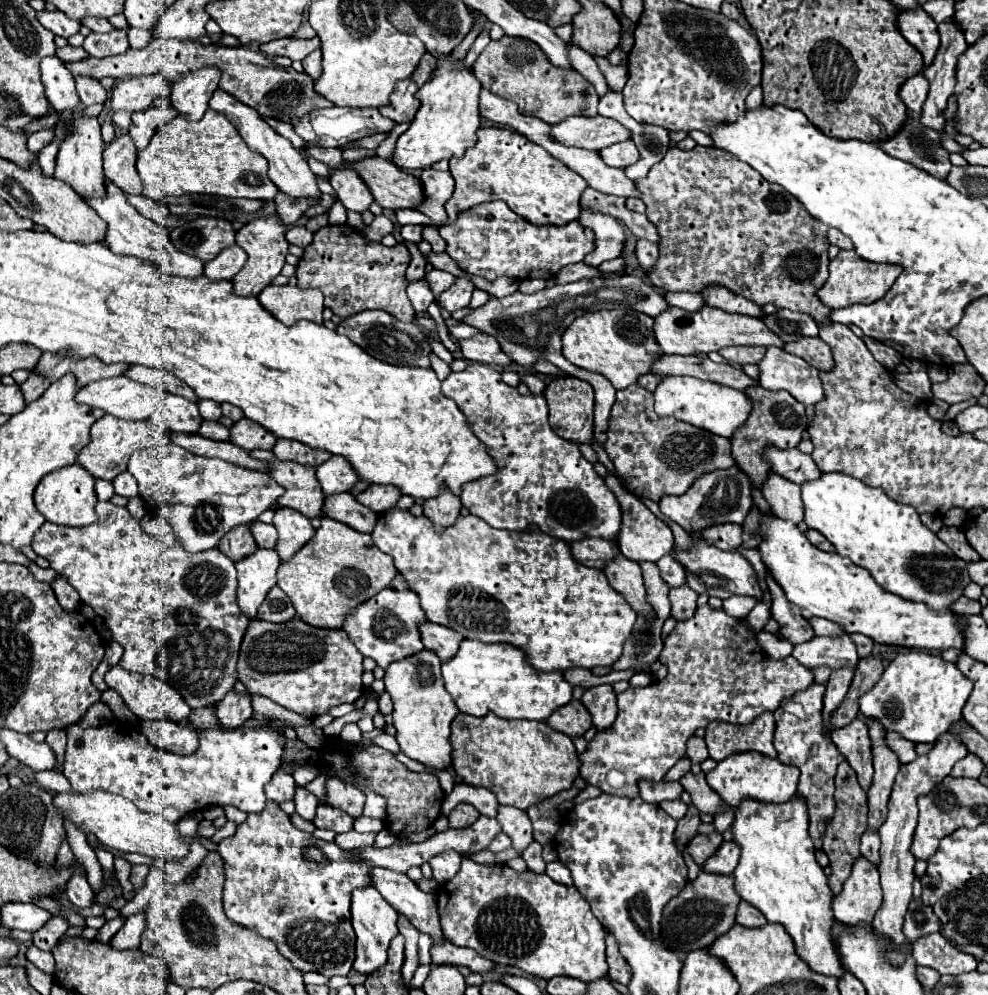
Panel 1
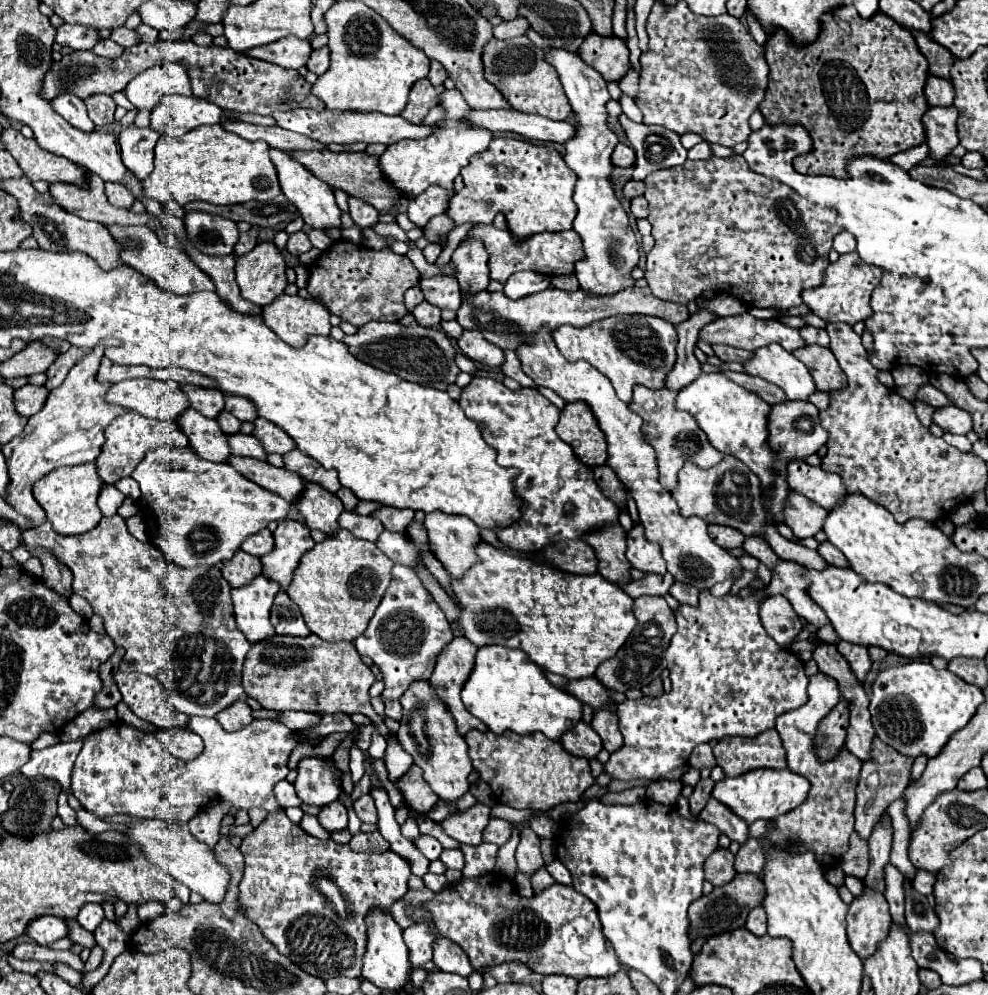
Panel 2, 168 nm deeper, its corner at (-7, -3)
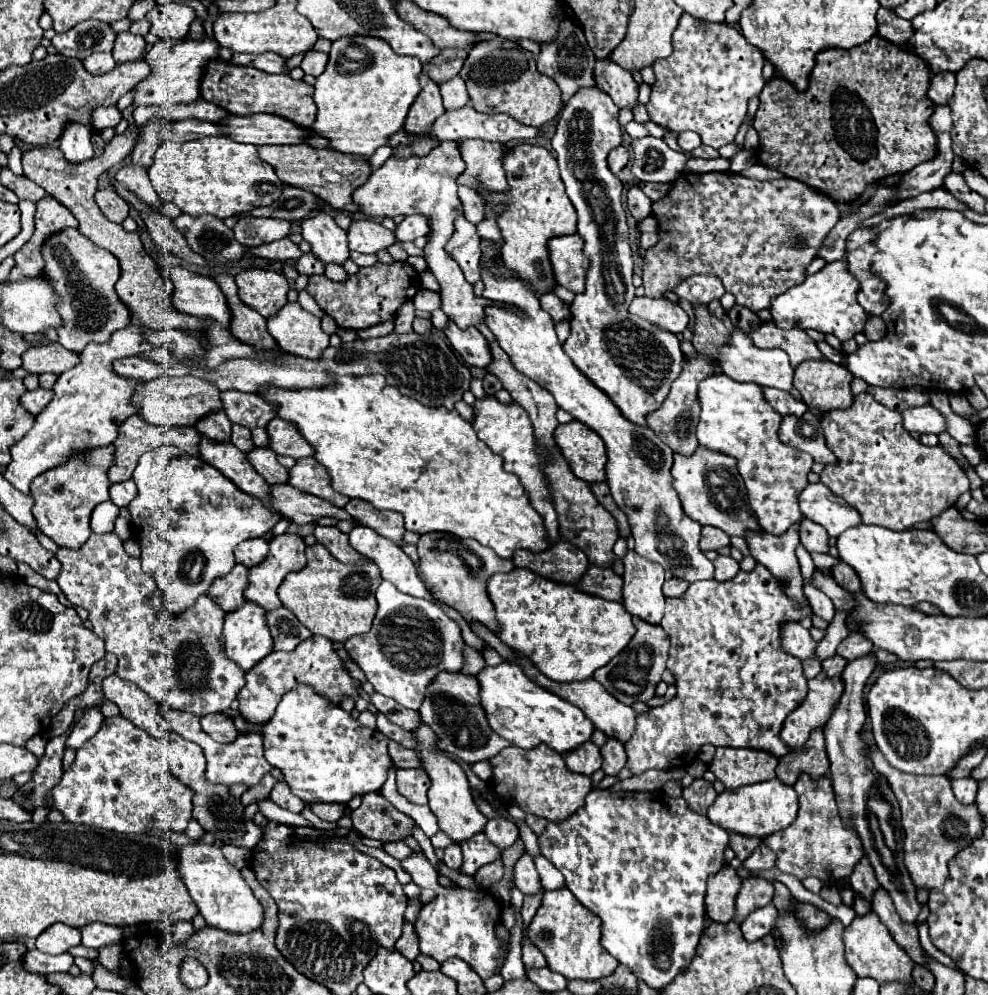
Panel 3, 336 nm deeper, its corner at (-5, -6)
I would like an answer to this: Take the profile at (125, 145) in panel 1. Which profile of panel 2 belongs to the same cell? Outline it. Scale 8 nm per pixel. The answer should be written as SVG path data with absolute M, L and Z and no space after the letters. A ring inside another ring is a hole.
M105 183L105 195L109 197L109 203L113 207L129 209L135 201L135 197L123 185L117 185L117 183Z

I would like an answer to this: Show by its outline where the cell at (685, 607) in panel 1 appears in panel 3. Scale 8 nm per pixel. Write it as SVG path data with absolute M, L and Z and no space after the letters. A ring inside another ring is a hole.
M671 578L671 580L667 580L667 582L663 584L663 594L675 598L675 596L683 596L687 588L689 588L687 582L683 582L683 580L679 580L679 578Z

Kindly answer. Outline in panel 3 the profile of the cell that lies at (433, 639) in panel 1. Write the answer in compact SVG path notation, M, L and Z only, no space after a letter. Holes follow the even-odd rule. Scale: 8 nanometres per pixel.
M447 670L439 672L435 680L427 686L419 714L423 722L427 722L433 728L433 732L439 736L439 746L459 756L467 764L489 760L495 754L499 754L503 748L511 746L511 742L499 738L487 726L487 718L483 714L483 708L479 706L479 684L471 674L447 672Z

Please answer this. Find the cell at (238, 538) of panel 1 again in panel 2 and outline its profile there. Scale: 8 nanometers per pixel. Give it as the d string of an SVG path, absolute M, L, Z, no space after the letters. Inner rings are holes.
M237 551L233 555L233 559L225 561L221 565L221 573L225 575L227 583L237 589L245 583L251 583L253 577L261 575L261 561L249 553L243 553L243 551Z

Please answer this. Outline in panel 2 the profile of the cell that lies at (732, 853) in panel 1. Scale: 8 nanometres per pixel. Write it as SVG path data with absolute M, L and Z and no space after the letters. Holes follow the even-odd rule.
M749 839L745 845L741 845L737 857L735 857L735 871L737 873L761 873L765 865L765 855L757 839Z

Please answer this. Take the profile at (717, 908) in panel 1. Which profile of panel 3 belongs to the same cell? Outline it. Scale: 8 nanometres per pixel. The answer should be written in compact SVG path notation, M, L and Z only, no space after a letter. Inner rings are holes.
M745 878L735 900L735 916L739 922L747 918L753 910L767 906L773 898L773 884L765 878Z

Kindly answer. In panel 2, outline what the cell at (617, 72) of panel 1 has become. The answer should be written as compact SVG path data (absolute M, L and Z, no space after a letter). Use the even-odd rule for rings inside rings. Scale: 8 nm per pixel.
M623 95L623 97L621 97L621 107L623 107L623 113L625 113L631 121L635 121L635 123L643 123L643 119L641 119L641 111L639 111L639 107L635 105L635 101L633 101L631 97Z

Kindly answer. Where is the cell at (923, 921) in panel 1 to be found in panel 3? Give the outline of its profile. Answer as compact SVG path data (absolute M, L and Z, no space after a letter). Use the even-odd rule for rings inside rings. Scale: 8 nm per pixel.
M873 654L853 660L843 670L843 684L845 692L839 700L839 706L835 708L835 714L825 724L823 734L827 742L827 756L831 762L831 780L837 794L837 802L841 806L843 820L847 824L853 824L857 828L857 834L863 842L863 848L869 854L869 860L875 868L879 884L885 886L885 890L891 894L897 914L905 924L915 924L917 916L921 912L921 904L917 902L917 888L907 874L907 868L903 864L903 828L901 828L901 814L899 814L899 802L887 784L883 776L863 756L863 740L859 736L863 722L865 722L865 708L863 708L863 686L873 672L877 660Z

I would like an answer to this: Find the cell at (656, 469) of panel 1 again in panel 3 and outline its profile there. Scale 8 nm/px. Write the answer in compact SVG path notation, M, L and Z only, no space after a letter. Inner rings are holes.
M697 356L697 358L689 358L689 362L683 366L681 376L673 382L669 396L665 398L663 406L659 406L657 410L653 410L647 416L647 426L673 450L679 454L687 454L691 456L697 448L699 442L695 438L695 426L699 420L699 404L695 402L695 394L697 394L697 384L713 374L713 360L705 358L705 356Z

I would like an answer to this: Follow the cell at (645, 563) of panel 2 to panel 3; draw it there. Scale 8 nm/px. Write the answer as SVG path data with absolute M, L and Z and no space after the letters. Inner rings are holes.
M627 550L623 566L623 604L627 612L645 622L659 624L665 606L665 596L661 592L665 576L663 566L639 556L635 550Z

